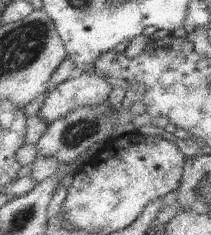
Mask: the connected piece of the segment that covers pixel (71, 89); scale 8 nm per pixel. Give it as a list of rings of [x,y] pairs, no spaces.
[[[86,71],[80,77],[65,80],[44,96],[38,112],[46,123],[52,123],[59,117],[82,107],[100,105],[115,90],[110,83],[94,71]]]

